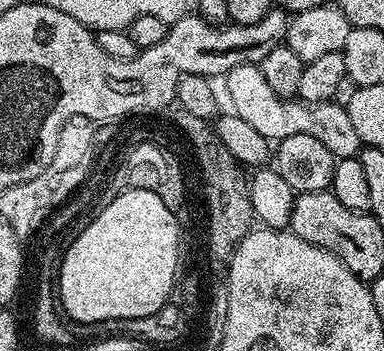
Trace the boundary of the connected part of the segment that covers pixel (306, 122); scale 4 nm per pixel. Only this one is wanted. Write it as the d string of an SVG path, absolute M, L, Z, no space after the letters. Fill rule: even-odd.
M258 65L236 67L225 74L225 81L226 93L230 96L229 108L271 143L288 139L288 135L313 135L315 139L320 139L320 143L324 143L324 147L328 147L328 151L332 151L335 159L357 157L359 149L363 148L344 105L336 105L333 101L308 103L284 99L279 93L274 93L272 87L268 87L268 79L264 79Z

